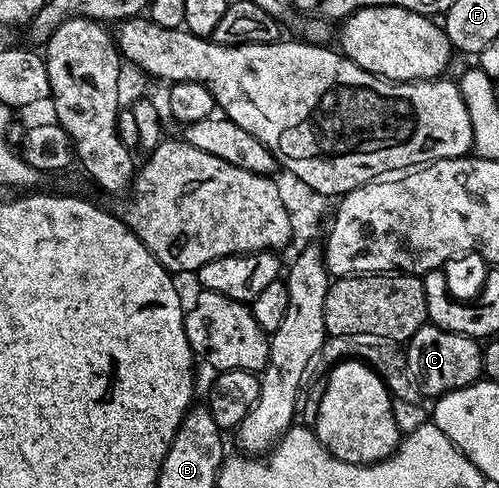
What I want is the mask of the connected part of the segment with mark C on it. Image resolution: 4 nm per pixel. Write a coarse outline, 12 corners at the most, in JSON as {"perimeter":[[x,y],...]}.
{"perimeter":[[428,322],[406,341],[427,398],[483,376],[474,336]]}

